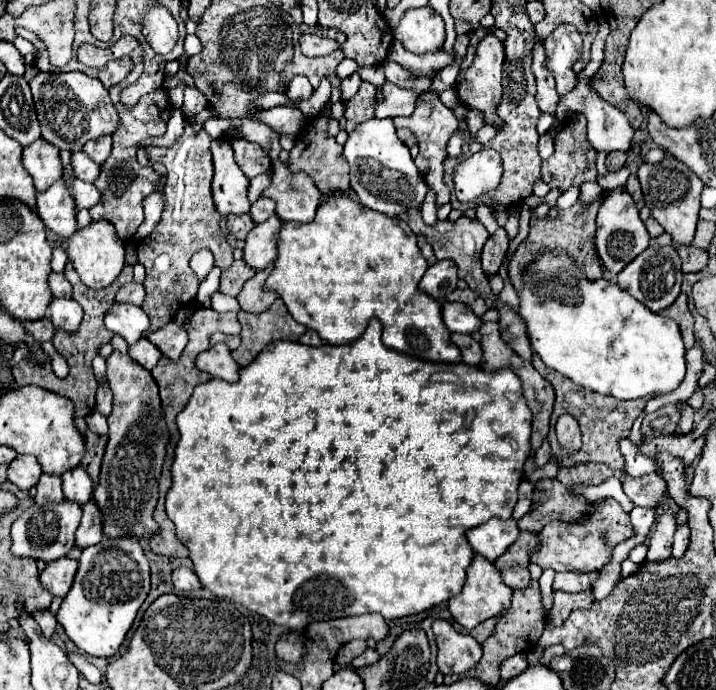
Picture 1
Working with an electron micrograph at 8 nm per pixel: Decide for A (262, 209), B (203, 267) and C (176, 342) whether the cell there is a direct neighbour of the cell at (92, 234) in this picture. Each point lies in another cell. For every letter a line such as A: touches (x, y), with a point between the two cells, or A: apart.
A: apart
B: apart
C: apart

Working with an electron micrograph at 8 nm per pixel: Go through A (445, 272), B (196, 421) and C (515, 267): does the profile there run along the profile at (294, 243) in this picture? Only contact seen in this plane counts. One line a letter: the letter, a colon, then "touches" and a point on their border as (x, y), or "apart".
A: touches (422, 291)
B: touches (388, 347)
C: apart

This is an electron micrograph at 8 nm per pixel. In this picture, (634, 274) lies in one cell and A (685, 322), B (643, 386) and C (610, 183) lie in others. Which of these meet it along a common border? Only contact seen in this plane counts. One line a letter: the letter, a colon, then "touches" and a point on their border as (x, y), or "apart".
A: touches (671, 304)
B: touches (635, 298)
C: apart

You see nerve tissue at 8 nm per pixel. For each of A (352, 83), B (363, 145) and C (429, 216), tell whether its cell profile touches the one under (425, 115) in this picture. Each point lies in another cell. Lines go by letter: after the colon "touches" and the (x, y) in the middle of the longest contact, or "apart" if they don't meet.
A: apart
B: touches (421, 174)
C: touches (434, 197)

